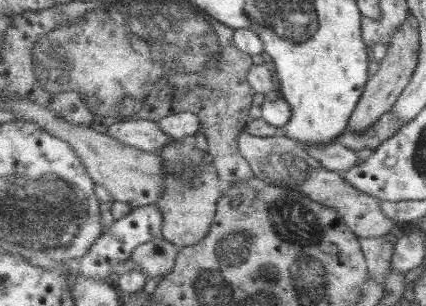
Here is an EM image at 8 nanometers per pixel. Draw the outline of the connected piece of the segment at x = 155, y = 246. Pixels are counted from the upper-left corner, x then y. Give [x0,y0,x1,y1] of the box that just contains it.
[131,238,180,279]

